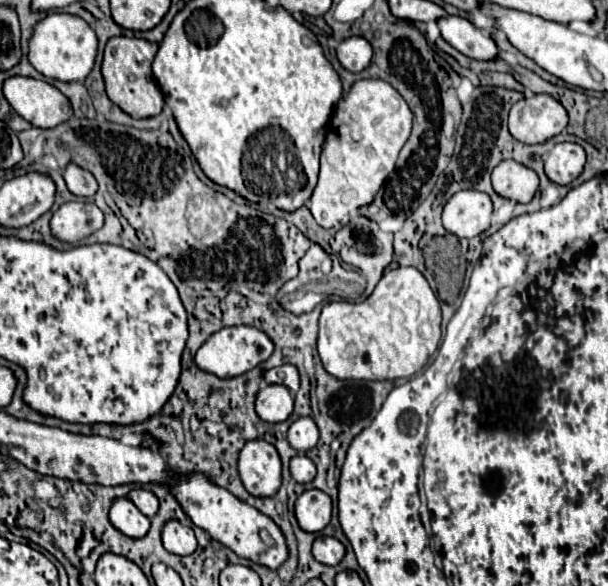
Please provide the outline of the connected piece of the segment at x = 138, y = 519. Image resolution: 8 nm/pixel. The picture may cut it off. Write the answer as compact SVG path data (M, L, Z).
M115 499L109 511L109 519L115 529L131 539L143 539L151 529L149 519L129 499Z

